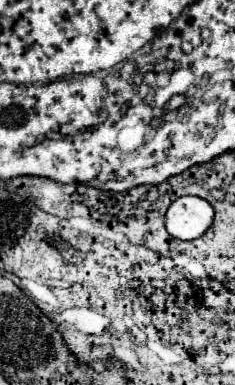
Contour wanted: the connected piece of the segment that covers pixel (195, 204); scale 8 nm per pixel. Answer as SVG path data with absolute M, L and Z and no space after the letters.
M182 196L172 204L165 214L165 226L178 240L200 238L214 222L214 208L204 198Z

